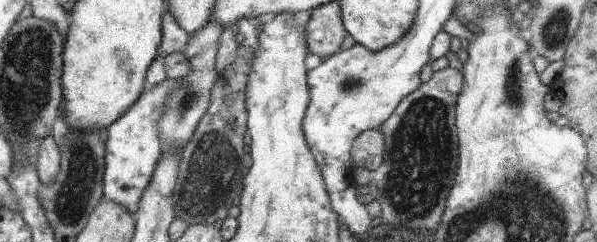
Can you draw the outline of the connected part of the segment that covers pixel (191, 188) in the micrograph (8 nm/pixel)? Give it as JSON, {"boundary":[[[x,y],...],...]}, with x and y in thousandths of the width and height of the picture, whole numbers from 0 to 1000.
{"boundary":[[[434,66],[400,79],[397,99],[410,149],[400,186],[400,240],[385,277],[367,293],[367,322],[355,364],[352,442],[303,632],[308,657],[303,657],[290,835],[296,897],[317,934],[377,909],[389,847],[400,847],[405,785],[410,781],[412,698],[405,640],[412,632],[409,566],[417,537],[412,533],[417,463],[412,405],[441,99]]]}

